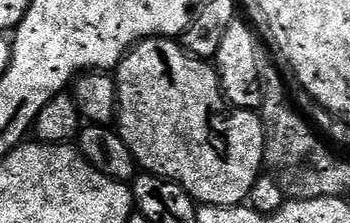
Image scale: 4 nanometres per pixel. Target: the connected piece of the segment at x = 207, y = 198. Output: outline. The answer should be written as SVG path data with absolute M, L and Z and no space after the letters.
M149 38L145 42L138 42L132 50L126 54L125 59L115 71L117 83L117 117L115 129L121 138L131 148L138 167L142 171L158 174L160 178L169 178L177 182L193 197L194 202L201 206L230 206L242 205L248 199L255 180L261 177L265 166L265 126L260 117L251 110L239 110L227 101L222 89L221 79L217 77L216 69L208 61L196 58L185 51L180 41L171 38Z

